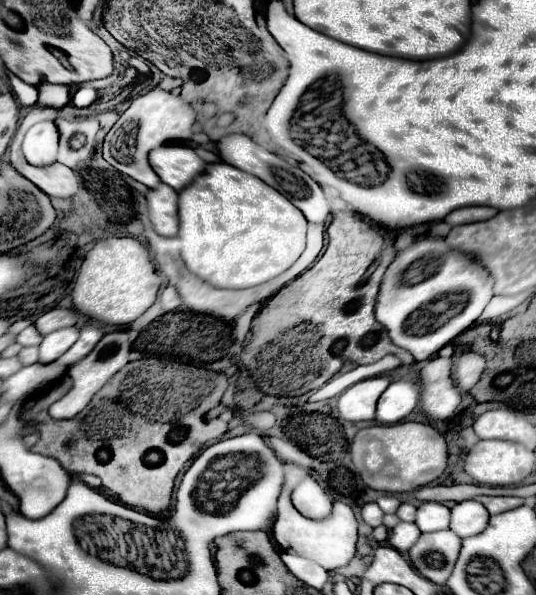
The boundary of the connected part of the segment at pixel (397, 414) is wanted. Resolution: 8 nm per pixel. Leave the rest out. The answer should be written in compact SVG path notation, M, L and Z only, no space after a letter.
M413 376L399 378L387 386L377 402L377 420L381 424L401 422L419 402L419 382Z

